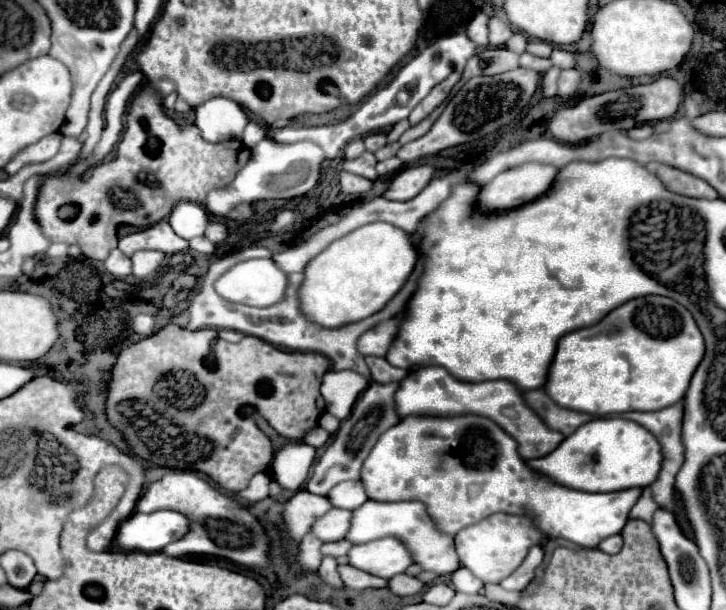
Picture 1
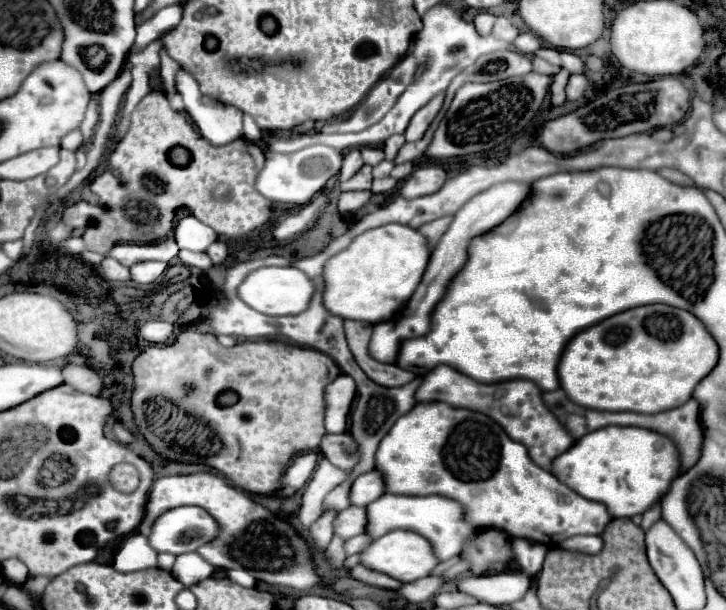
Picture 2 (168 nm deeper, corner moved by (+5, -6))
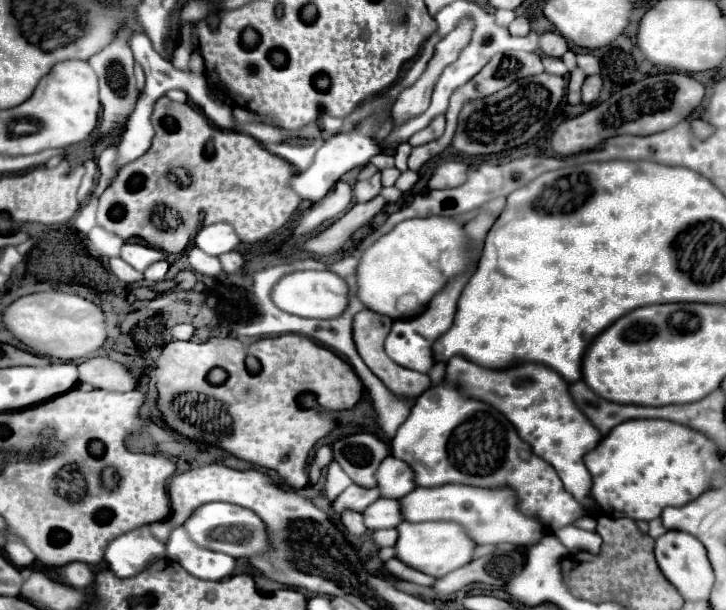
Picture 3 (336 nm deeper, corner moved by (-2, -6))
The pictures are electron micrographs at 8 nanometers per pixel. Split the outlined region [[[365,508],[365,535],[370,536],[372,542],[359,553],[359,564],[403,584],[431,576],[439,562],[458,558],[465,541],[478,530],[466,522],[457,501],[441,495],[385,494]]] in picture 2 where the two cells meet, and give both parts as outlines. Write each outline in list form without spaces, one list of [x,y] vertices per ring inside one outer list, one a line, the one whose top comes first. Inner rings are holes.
[[[385,494],[378,500],[371,501],[365,506],[367,523],[365,535],[376,540],[390,533],[390,531],[404,530],[425,537],[433,546],[433,553],[439,562],[446,562],[458,558],[465,541],[474,534],[478,528],[466,522],[462,507],[457,501],[441,495],[408,496]]]
[[[397,530],[372,540],[359,553],[359,564],[366,566],[366,569],[384,573],[404,584],[431,576],[432,570],[439,565],[439,561],[433,553],[433,546],[425,537],[410,531]]]

